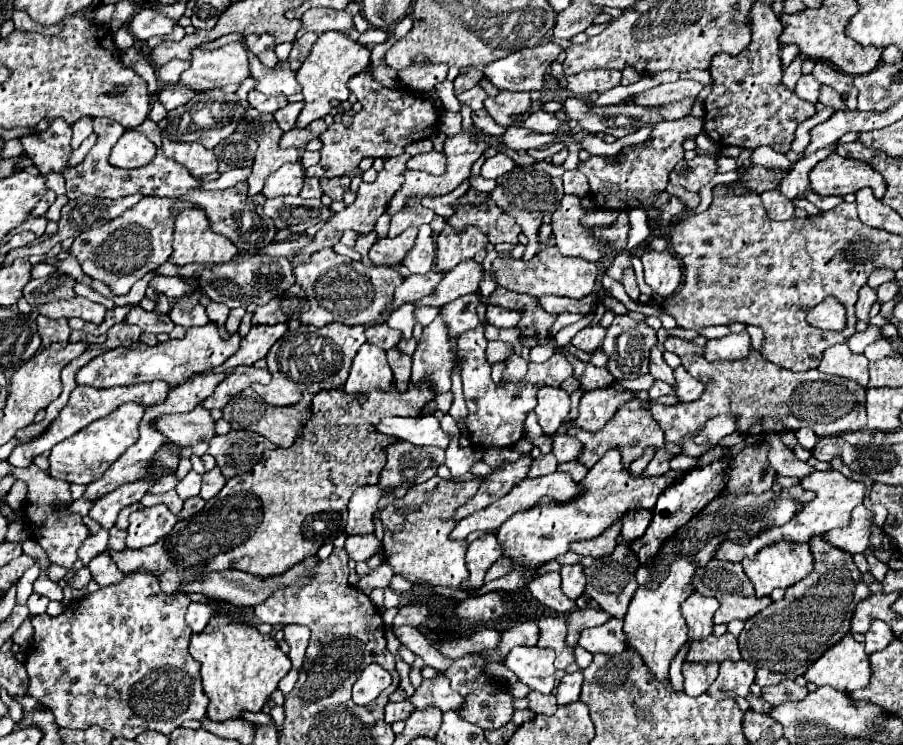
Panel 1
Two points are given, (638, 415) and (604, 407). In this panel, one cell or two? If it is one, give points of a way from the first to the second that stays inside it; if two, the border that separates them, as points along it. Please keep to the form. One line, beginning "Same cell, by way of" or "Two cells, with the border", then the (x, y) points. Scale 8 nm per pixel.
Two cells, with the border (574, 427), (587, 430), (588, 432), (598, 432), (616, 414), (622, 404), (636, 397)

